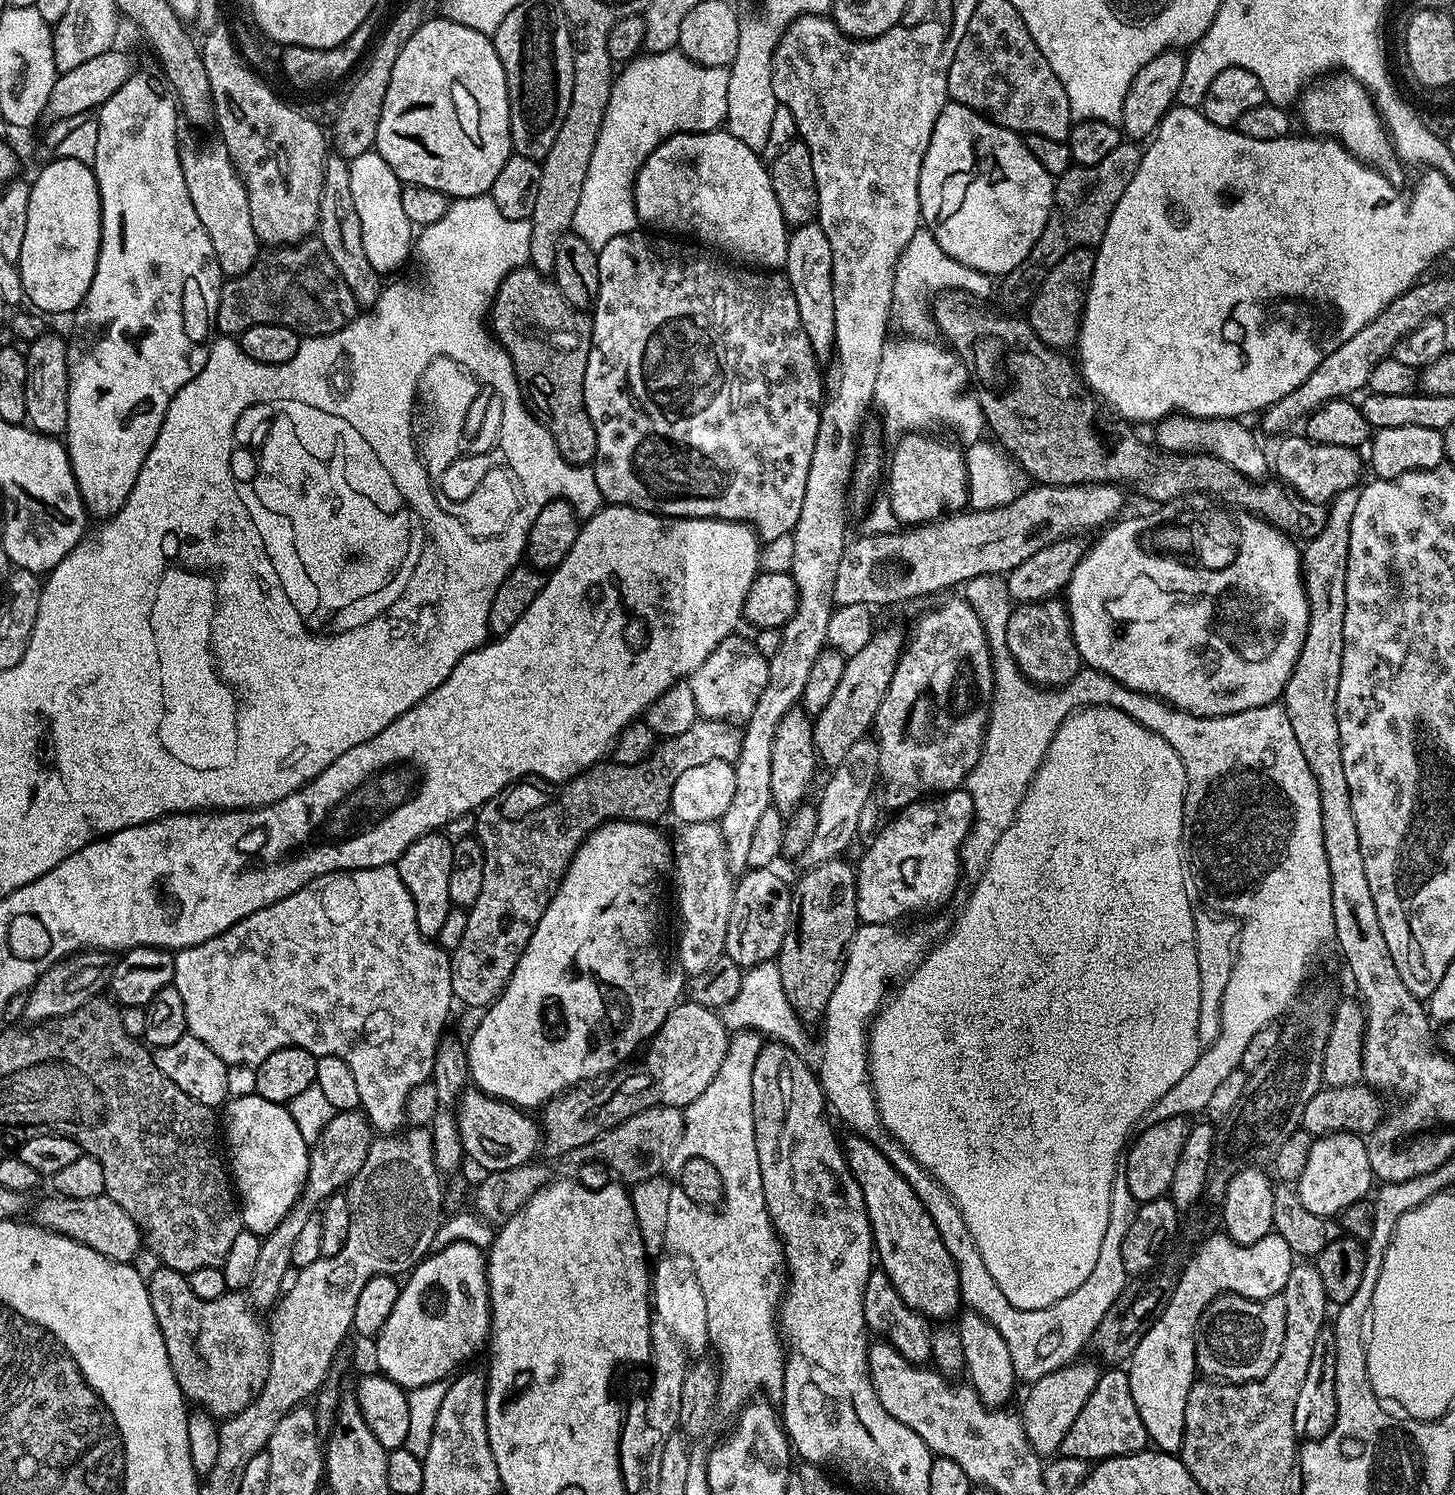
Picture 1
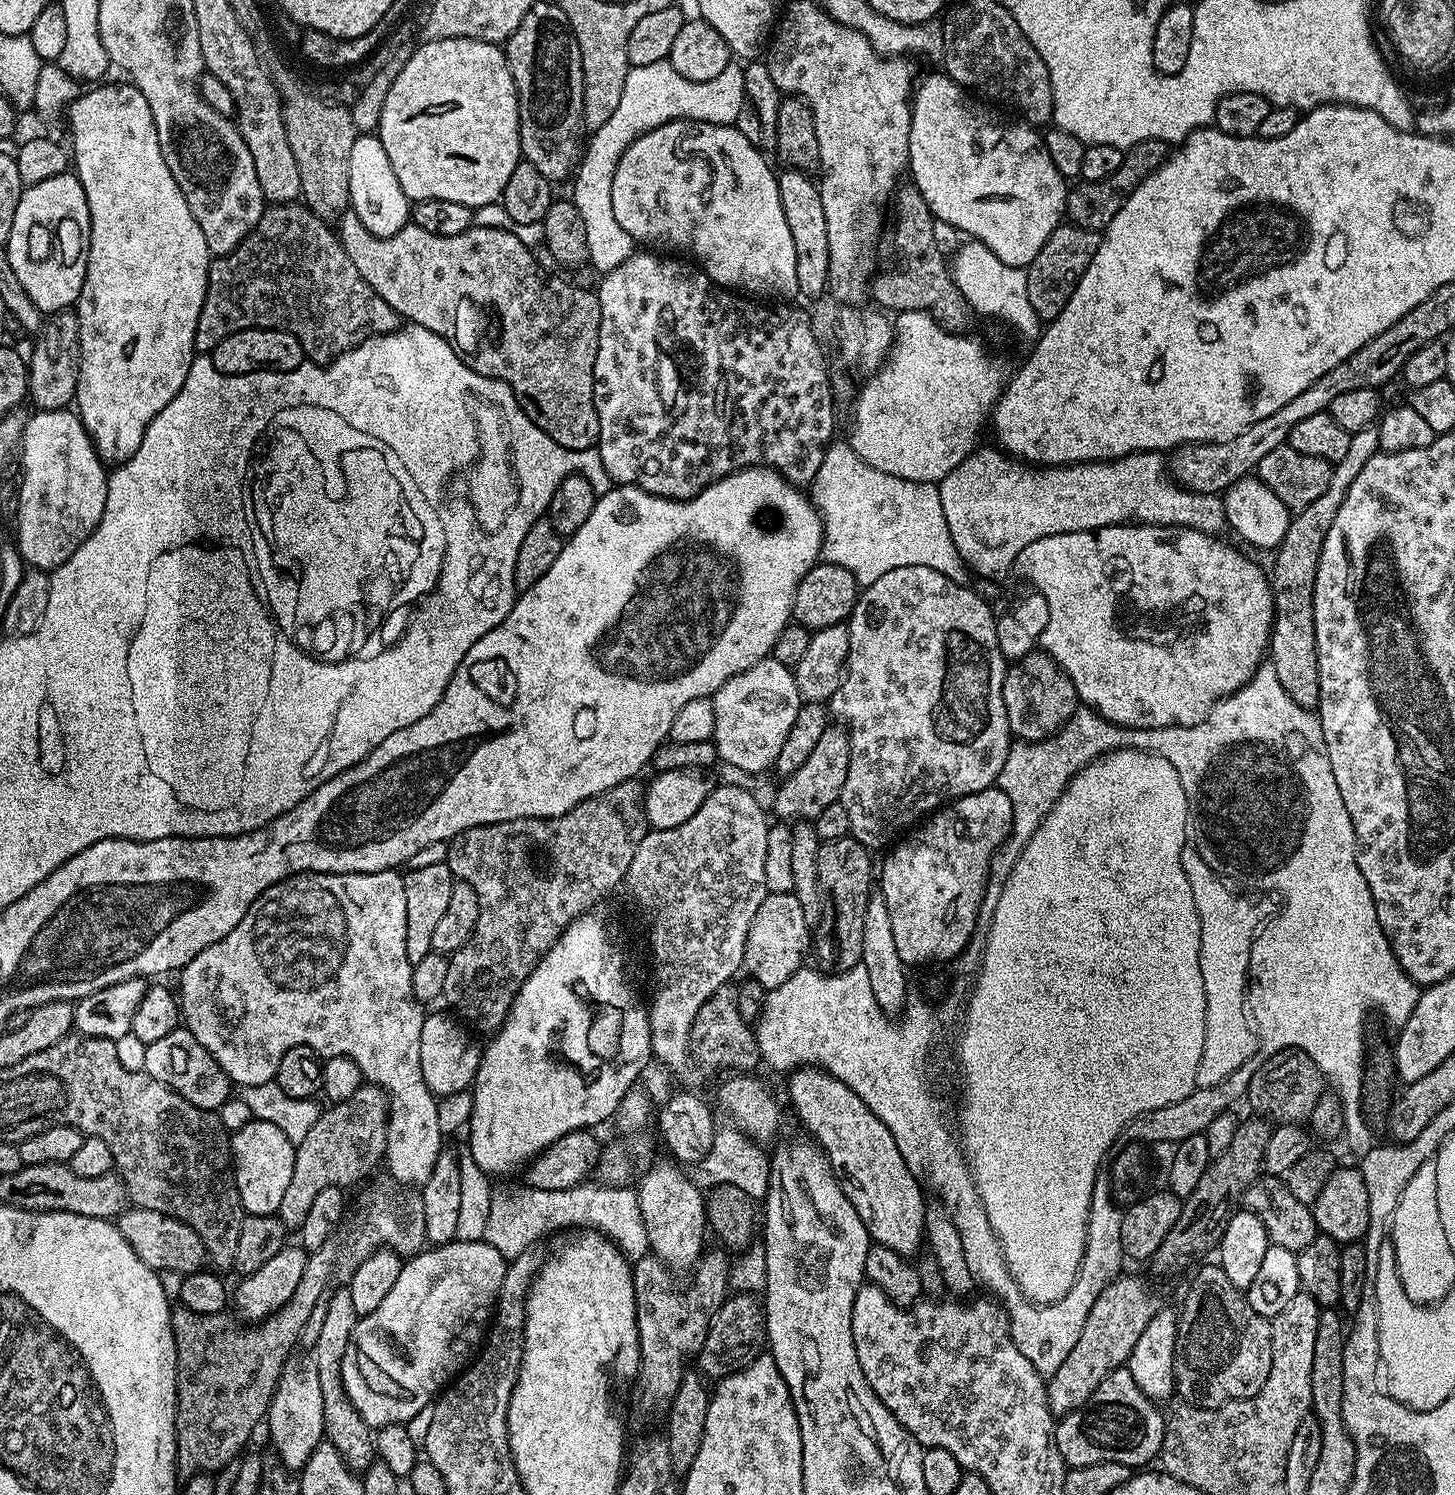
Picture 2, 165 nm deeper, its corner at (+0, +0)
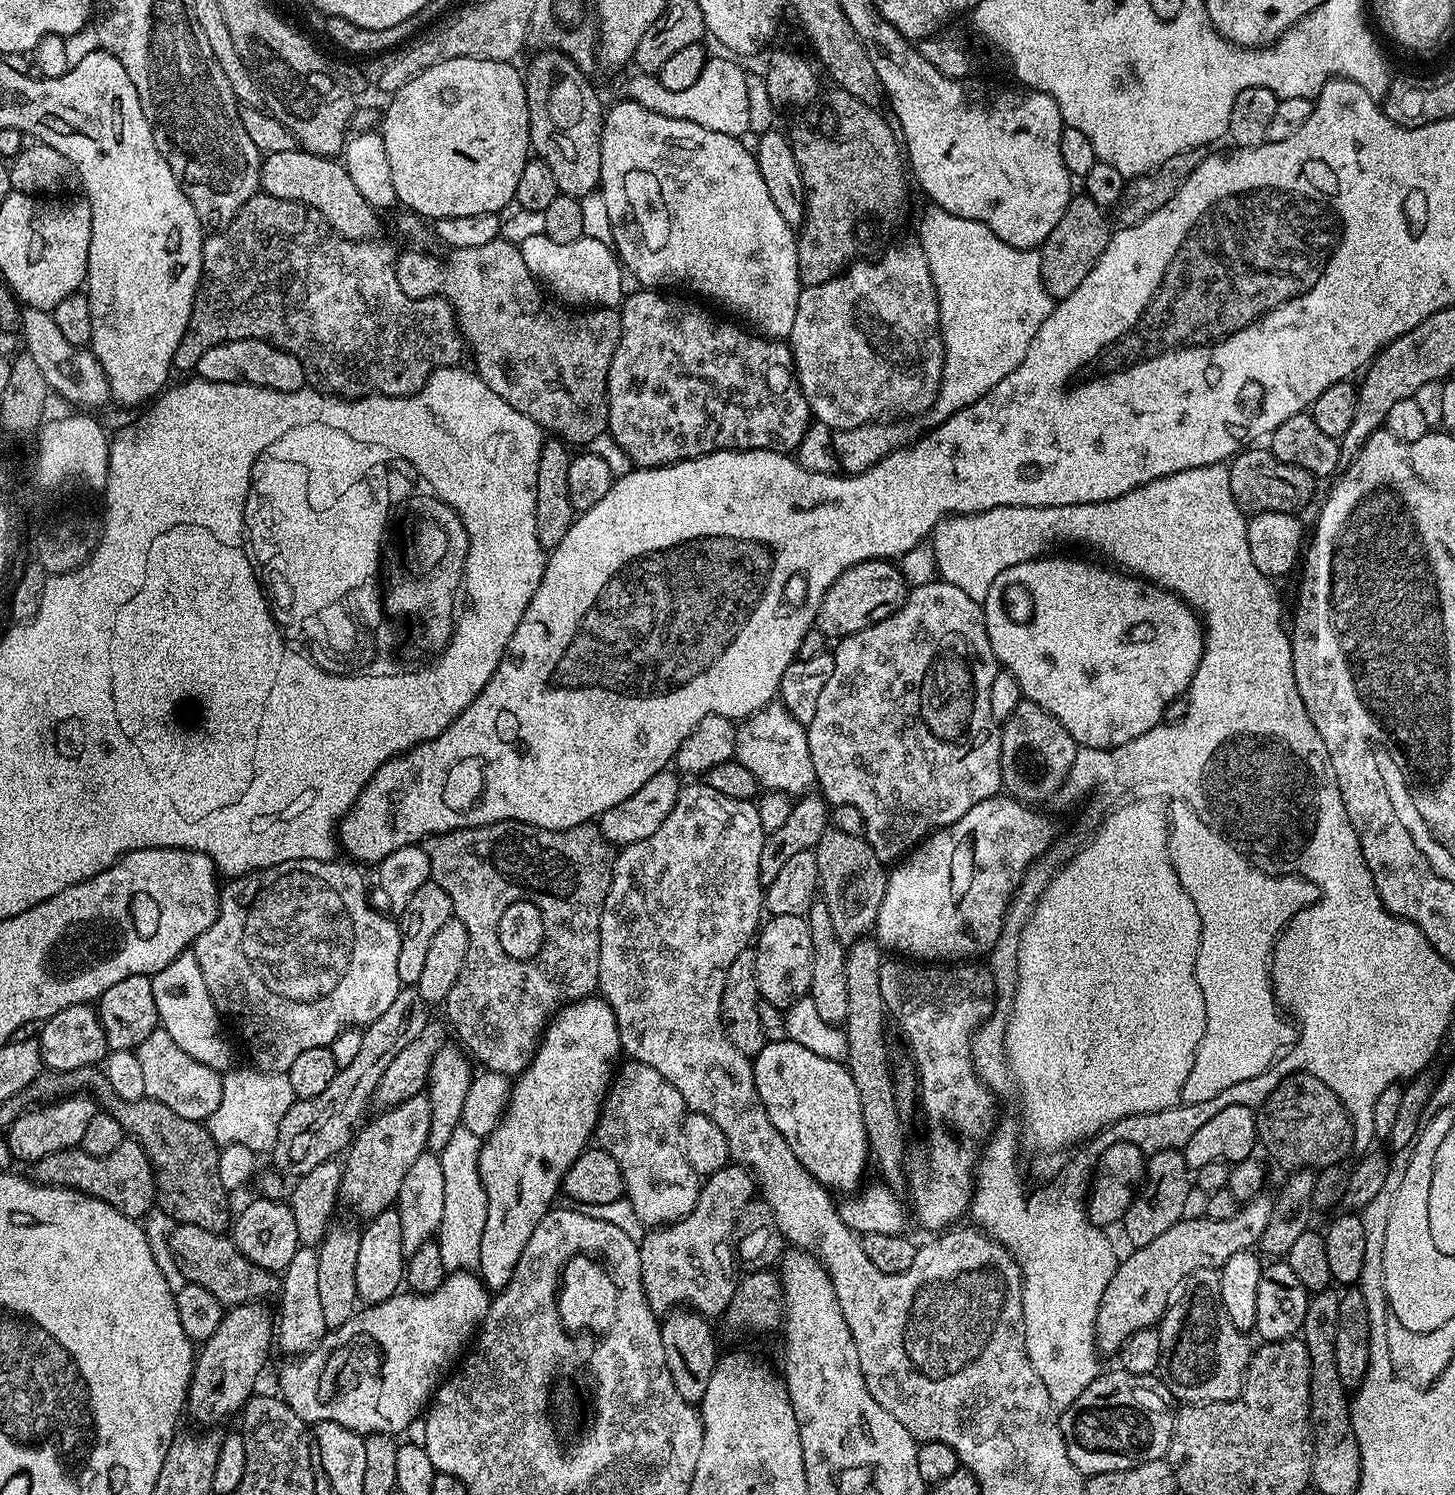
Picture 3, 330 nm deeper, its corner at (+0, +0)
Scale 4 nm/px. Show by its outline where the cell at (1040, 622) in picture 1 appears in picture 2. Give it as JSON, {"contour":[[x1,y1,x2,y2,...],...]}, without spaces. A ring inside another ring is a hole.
{"contour":[[1033,650,1015,661,1004,673,1002,698,1006,702,1008,730,1020,742,1048,740,1076,713,1078,697,1074,682,1043,650]]}

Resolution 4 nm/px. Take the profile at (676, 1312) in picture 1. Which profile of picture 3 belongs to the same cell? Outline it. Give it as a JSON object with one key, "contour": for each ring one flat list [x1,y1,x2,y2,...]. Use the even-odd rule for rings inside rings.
{"contour":[[628,1062,622,1068,615,1073,604,1107,600,1109,600,1120,596,1123,594,1136,599,1147,607,1150,614,1162,618,1162,624,1175,626,1199,632,1204,634,1214,641,1223,645,1226,673,1224,694,1210,702,1187,701,1177,692,1168,684,1147,684,1099,678,1090,674,1090,672,1083,654,1070,654,1066]]}

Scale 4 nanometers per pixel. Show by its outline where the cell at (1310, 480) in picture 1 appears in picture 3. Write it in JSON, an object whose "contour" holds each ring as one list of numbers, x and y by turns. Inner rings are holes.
{"contour":[[1252,446,1247,450,1236,453,1232,457,1230,463,1228,464,1228,473,1230,474,1230,494,1234,494,1234,502,1238,502,1238,506,1244,511,1245,514,1255,514,1257,512,1291,512,1293,514,1299,513,1301,510,1299,508,1304,508,1312,500,1312,495,1316,492,1316,484,1318,484,1317,477,1312,476,1306,470,1302,470,1298,466,1290,466,1286,462,1279,460,1272,451,1267,447,1256,448,1260,446]]}

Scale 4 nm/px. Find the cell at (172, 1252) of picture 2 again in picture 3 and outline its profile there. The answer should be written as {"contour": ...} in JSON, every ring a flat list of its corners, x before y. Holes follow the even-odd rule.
{"contour":[[176,1224,170,1234,168,1243,174,1254,174,1262,178,1262,178,1270,182,1270,185,1281,189,1284,206,1286,214,1298,225,1306,251,1304,267,1301,267,1296,277,1291,278,1280,265,1268,252,1264,237,1250,236,1243,227,1235,202,1230,202,1226]]}

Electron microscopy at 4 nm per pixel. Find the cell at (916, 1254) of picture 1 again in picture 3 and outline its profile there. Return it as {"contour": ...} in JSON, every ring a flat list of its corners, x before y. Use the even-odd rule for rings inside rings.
{"contour":[[786,1039,765,1043,764,1049,752,1060,752,1073,762,1106,766,1106,770,1122,774,1122,774,1130,778,1130,778,1134,786,1138,786,1146,794,1150,794,1158,798,1158,805,1170,833,1193,855,1193,861,1187,860,1179,868,1162,870,1166,870,1151,858,1087,847,1067,839,1060,822,1058,822,1054,814,1054,814,1050,806,1050,806,1046]]}

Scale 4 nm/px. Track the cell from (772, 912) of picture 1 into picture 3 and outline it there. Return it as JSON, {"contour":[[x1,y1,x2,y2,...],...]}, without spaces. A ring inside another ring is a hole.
{"contour":[[774,916,763,921,754,940,756,950,756,981,760,999,782,1009,808,996,810,986,810,926,803,916]]}

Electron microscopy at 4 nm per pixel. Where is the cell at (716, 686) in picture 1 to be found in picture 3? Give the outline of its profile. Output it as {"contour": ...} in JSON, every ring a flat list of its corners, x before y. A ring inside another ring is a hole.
{"contour":[[776,702,747,717,737,727,734,759,754,774,757,785,764,790,787,792,789,796,799,798,811,789,808,787,816,784,805,725,798,723]]}

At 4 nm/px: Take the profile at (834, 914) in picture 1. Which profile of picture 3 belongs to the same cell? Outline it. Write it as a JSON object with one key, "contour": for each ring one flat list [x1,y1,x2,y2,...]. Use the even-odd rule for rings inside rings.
{"contour":[[831,826,824,831,814,851,820,875,819,891,824,905,830,910,838,938,845,946,865,939,876,927,878,910,888,890,885,865,863,836,842,834,842,830]]}

